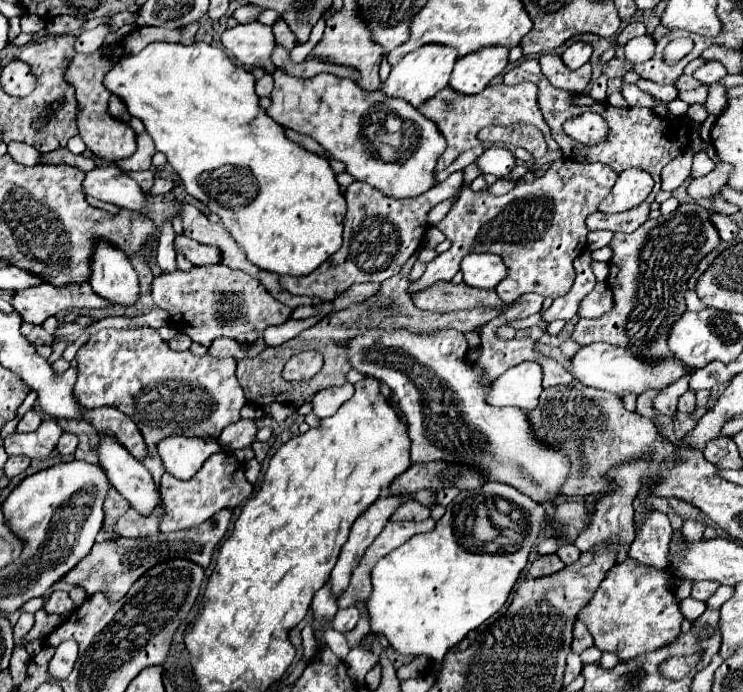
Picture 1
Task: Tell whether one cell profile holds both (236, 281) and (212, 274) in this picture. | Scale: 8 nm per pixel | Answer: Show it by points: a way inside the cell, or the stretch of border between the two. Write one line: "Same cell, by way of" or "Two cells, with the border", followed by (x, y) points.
Same cell, by way of (236, 286)

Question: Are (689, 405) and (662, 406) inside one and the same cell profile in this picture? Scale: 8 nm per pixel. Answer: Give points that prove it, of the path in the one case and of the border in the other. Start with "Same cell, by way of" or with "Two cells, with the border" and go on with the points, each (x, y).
Two cells, with the border (678, 412), (677, 405), (679, 397), (682, 397), (683, 393), (685, 393), (685, 391), (688, 390)

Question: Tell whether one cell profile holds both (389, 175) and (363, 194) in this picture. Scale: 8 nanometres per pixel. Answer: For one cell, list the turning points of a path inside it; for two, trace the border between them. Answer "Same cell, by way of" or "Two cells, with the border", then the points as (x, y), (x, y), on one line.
Two cells, with the border (356, 180), (373, 186), (375, 189), (378, 189), (378, 192), (384, 193), (386, 196), (396, 198), (418, 197), (425, 193)

